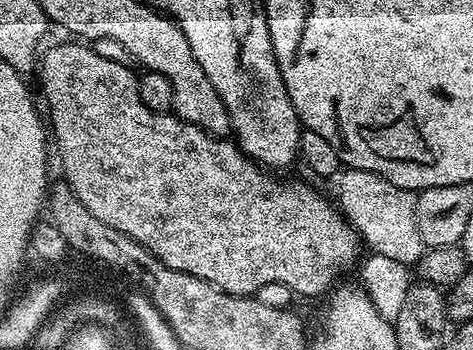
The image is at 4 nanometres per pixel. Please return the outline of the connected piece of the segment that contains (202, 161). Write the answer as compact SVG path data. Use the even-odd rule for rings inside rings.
M67 40L71 42L59 42L56 46L51 46L42 51L41 61L37 66L37 75L39 74L40 82L43 84L43 98L47 101L46 113L49 115L49 130L53 135L53 146L59 149L59 158L63 161L63 174L62 177L65 179L68 186L70 186L71 191L77 196L77 200L81 200L81 204L85 204L85 208L89 208L89 212L93 212L93 216L97 216L97 220L101 220L105 224L109 224L109 228L117 228L122 234L127 234L130 238L135 239L135 241L140 242L146 250L151 251L156 258L160 258L163 263L168 266L171 270L184 270L187 274L192 274L198 278L203 278L207 282L212 282L217 288L221 288L225 292L230 294L246 294L248 296L258 295L261 288L265 288L265 284L289 284L289 288L295 291L296 295L300 299L302 298L315 298L318 294L326 295L328 291L332 289L340 281L339 278L351 265L354 267L356 263L360 261L361 253L359 254L359 246L361 250L361 239L359 237L358 231L355 227L343 217L342 213L333 205L323 194L318 194L311 186L306 186L303 182L282 182L282 177L276 176L274 173L268 172L264 167L260 166L259 163L254 162L248 154L244 154L234 141L228 140L223 136L216 136L210 134L203 130L200 126L195 126L191 122L186 122L183 118L175 117L174 113L168 112L162 114L161 112L153 112L153 108L145 108L145 104L141 102L141 92L139 91L139 80L136 71L131 71L129 67L123 62L118 62L115 58L106 58L103 54L98 54L95 50L90 50L90 45L84 44L79 40Z

